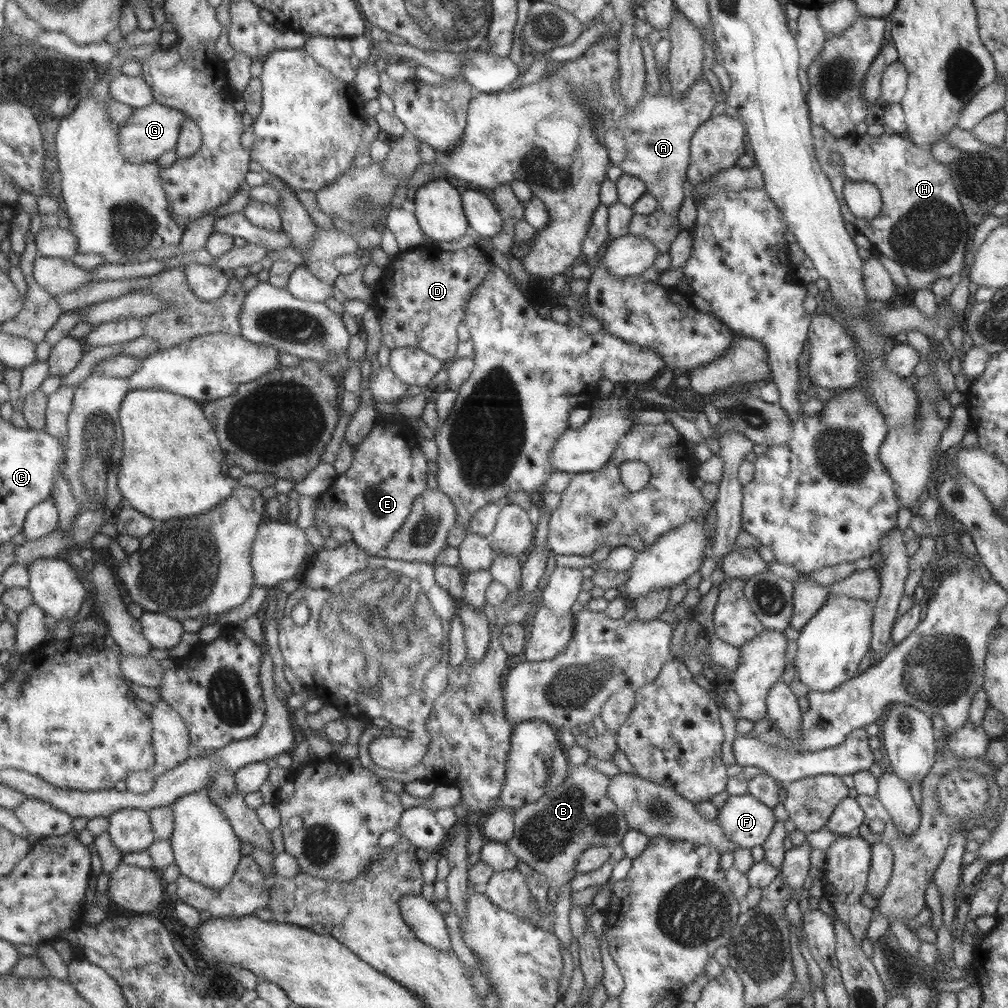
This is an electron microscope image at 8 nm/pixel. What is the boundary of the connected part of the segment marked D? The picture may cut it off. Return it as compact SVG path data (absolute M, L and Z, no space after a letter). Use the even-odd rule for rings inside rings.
M475 244L455 251L438 250L435 259L429 255L427 248L397 252L385 267L385 274L376 280L372 291L373 309L378 318L381 343L389 349L413 347L422 350L446 365L454 360L458 342L455 328L463 320L464 305L467 304L471 293L492 269L491 261L491 257Z

